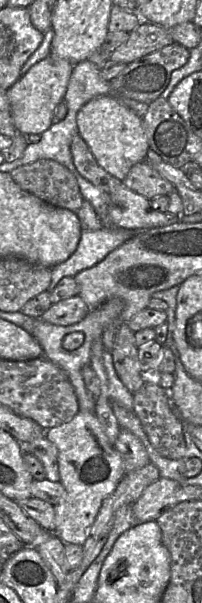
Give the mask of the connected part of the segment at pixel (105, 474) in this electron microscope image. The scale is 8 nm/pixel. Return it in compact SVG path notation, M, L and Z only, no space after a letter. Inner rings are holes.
M79 411L69 422L44 429L58 451L60 482L64 494L55 505L55 532L65 544L83 547L103 500L117 487L124 475L123 459L110 445L95 413Z

